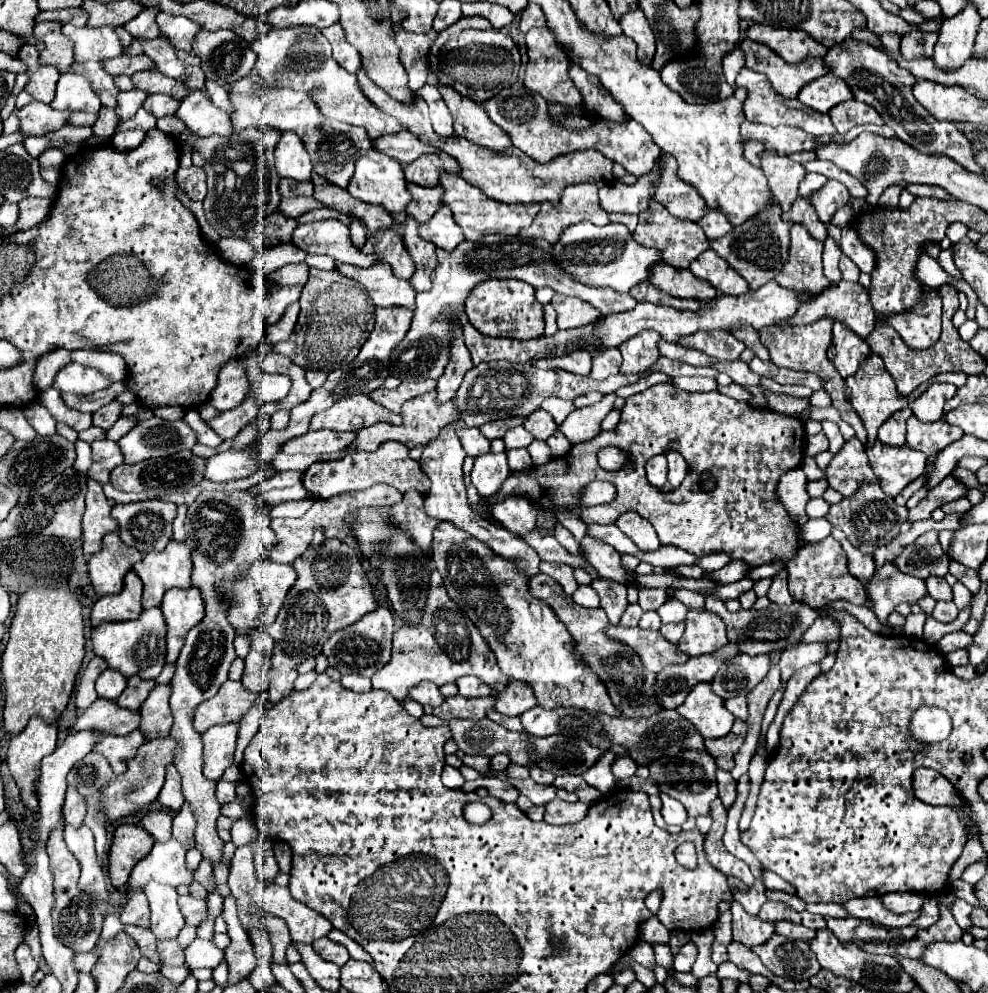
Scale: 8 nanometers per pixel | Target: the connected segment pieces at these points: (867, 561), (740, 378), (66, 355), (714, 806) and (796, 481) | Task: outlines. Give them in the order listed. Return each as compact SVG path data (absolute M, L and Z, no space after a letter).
M833 528L833 530L831 530L831 536L833 536L835 540L839 540L839 544L843 546L843 550L845 550L845 554L847 554L847 570L849 570L849 574L855 576L855 578L863 584L865 592L867 592L867 584L871 582L871 578L873 578L873 574L875 574L873 556L869 556L869 554L859 554L859 550L855 550L855 548L847 542L847 536L845 536L839 528Z
M715 360L715 368L719 372L729 374L731 380L735 384L739 384L739 386L759 386L761 376L755 374L755 372L751 372L749 366L745 362L741 362L741 360L735 360L735 362L717 362Z
M53 350L53 352L49 352L49 354L43 354L43 356L39 358L39 362L37 362L35 386L37 386L39 390L47 390L47 388L53 384L57 372L59 372L63 366L67 366L69 362L71 362L71 352L69 352L69 350Z
M715 798L711 802L711 818L713 818L713 826L711 830L705 834L705 852L709 862L721 870L727 876L735 876L739 878L743 884L751 886L751 882L755 880L755 876L751 874L749 866L745 862L741 862L739 858L735 858L733 854L729 854L723 846L723 834L725 834L725 822L727 822L727 810L723 806L723 802L719 798Z
M793 468L781 476L779 486L777 486L779 502L783 502L785 510L791 514L791 518L795 522L807 522L809 520L805 516L805 504L809 500L805 484L807 484L807 476L803 474L803 470Z

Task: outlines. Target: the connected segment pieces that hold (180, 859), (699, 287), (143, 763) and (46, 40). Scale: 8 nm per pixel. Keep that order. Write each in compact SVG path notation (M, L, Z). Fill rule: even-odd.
M171 838L167 842L155 842L153 850L133 868L129 878L131 890L141 890L149 880L163 882L167 886L179 886L181 878L193 878L193 872L185 864L185 846Z
M655 262L649 268L649 282L655 288L679 298L695 298L703 302L717 296L717 290L711 284L695 278L689 270L677 270L665 262Z
M169 736L155 738L155 740L149 740L143 746L139 746L135 758L131 758L131 762L127 762L127 772L119 774L103 790L101 808L105 814L105 822L115 822L117 818L139 814L143 808L147 808L151 802L157 800L157 796L163 788L163 782L165 782L165 768L169 764L173 764L175 748L177 748L177 742L171 740Z
M43 22L35 26L35 38L43 42L43 50L39 52L43 64L57 66L57 70L69 72L73 60L73 42L61 32L61 24L57 22Z

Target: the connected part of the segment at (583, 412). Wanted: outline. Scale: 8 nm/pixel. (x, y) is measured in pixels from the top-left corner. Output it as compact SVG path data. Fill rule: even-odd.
M605 394L601 402L581 408L581 410L573 410L565 422L559 426L559 430L569 438L571 444L583 444L589 442L591 438L595 438L601 432L601 420L613 410L613 402L615 402L617 394Z

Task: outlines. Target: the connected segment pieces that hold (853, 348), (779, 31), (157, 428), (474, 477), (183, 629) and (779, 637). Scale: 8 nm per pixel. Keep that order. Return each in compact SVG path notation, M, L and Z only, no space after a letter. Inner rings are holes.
M837 322L833 324L833 340L831 340L829 352L831 352L831 362L837 368L837 372L843 378L847 378L859 370L861 362L867 360L867 356L871 354L871 348L865 344L865 340L851 334L847 326Z
M755 24L747 28L747 38L761 42L765 46L771 46L783 60L797 62L805 56L821 58L827 48L815 40L809 38L809 34L803 34L799 30L785 30L785 28L773 28L765 24Z
M157 416L137 424L119 440L127 464L171 456L179 450L191 450L193 446L195 434L183 420L169 422Z
M487 452L475 458L473 470L471 470L471 482L477 488L481 498L491 498L499 492L503 482L509 478L511 470L507 466L507 456L505 452L495 454Z
M199 588L169 590L161 602L167 622L167 664L175 664L187 632L203 620L203 598Z
M707 596L705 598L705 608L709 612L715 612L723 618L727 624L727 636L731 642L739 642L739 652L743 654L771 654L775 650L783 650L783 646L791 646L799 642L805 634L805 630L815 622L819 616L819 610L805 606L803 602L793 602L791 606L779 606L779 604L769 604L765 610L739 610L739 612L729 612L725 604L715 598Z

